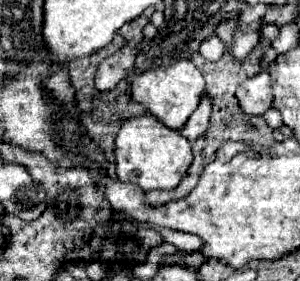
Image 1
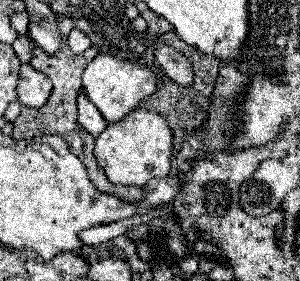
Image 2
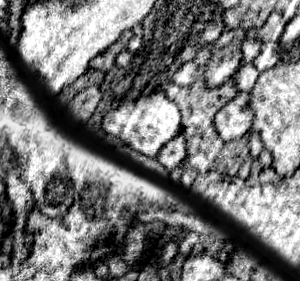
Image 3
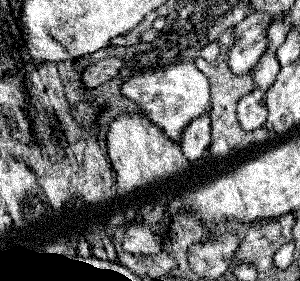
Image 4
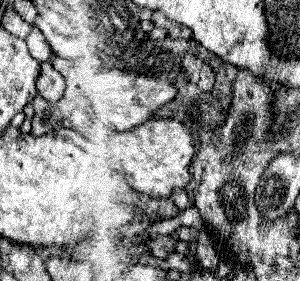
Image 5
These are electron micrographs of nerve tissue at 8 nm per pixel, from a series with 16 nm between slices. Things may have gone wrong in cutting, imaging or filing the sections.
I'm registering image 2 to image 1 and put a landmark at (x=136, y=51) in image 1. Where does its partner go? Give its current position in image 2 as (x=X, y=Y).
(x=152, y=45)

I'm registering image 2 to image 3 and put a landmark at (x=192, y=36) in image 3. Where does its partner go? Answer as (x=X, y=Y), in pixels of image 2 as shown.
(x=78, y=9)

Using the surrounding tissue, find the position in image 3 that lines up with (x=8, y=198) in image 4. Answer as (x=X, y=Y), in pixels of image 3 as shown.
(x=35, y=177)

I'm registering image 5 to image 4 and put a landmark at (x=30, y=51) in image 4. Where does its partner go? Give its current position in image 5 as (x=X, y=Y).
(x=260, y=58)

